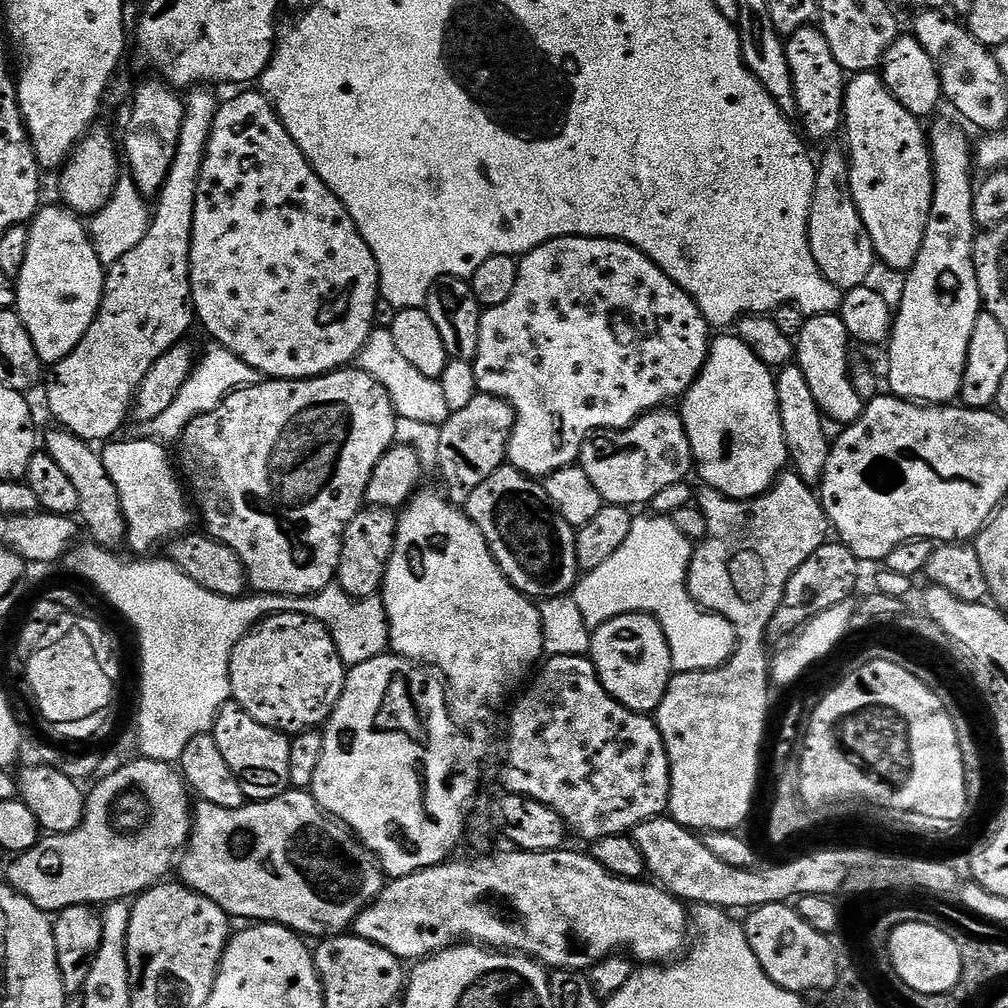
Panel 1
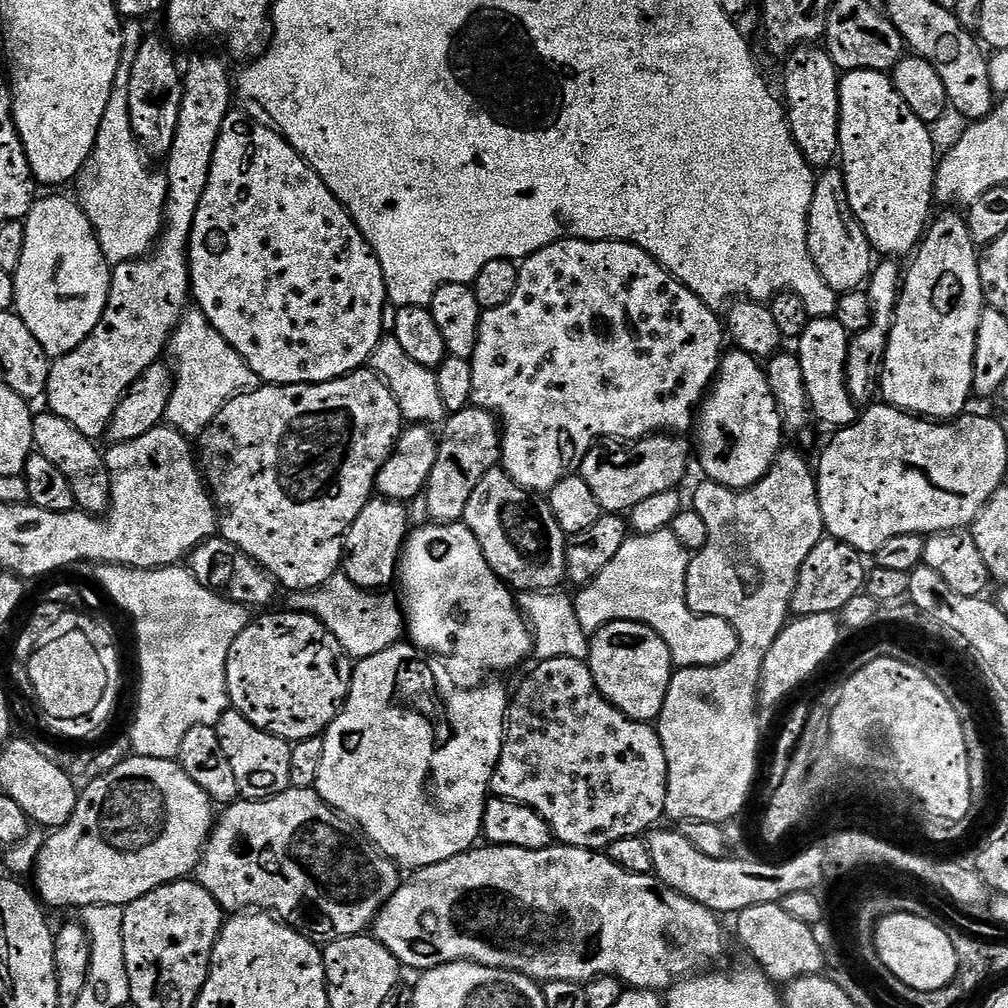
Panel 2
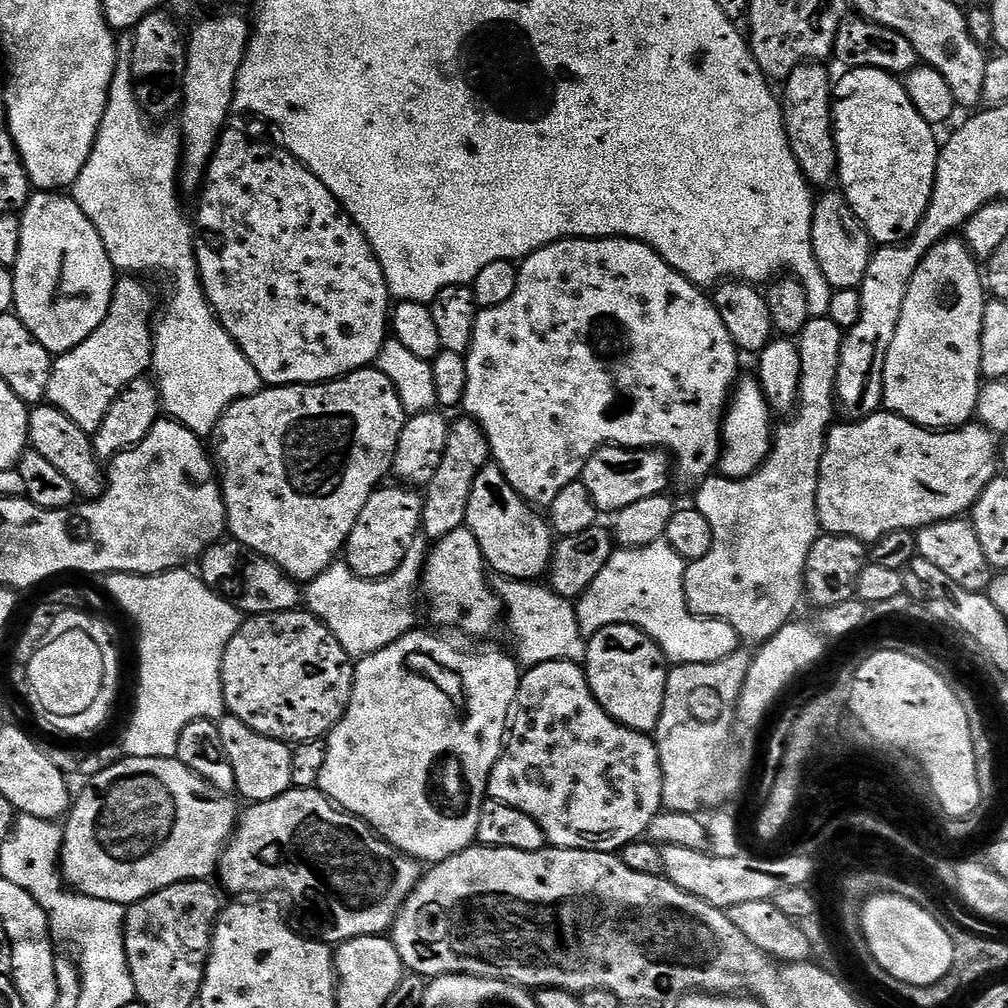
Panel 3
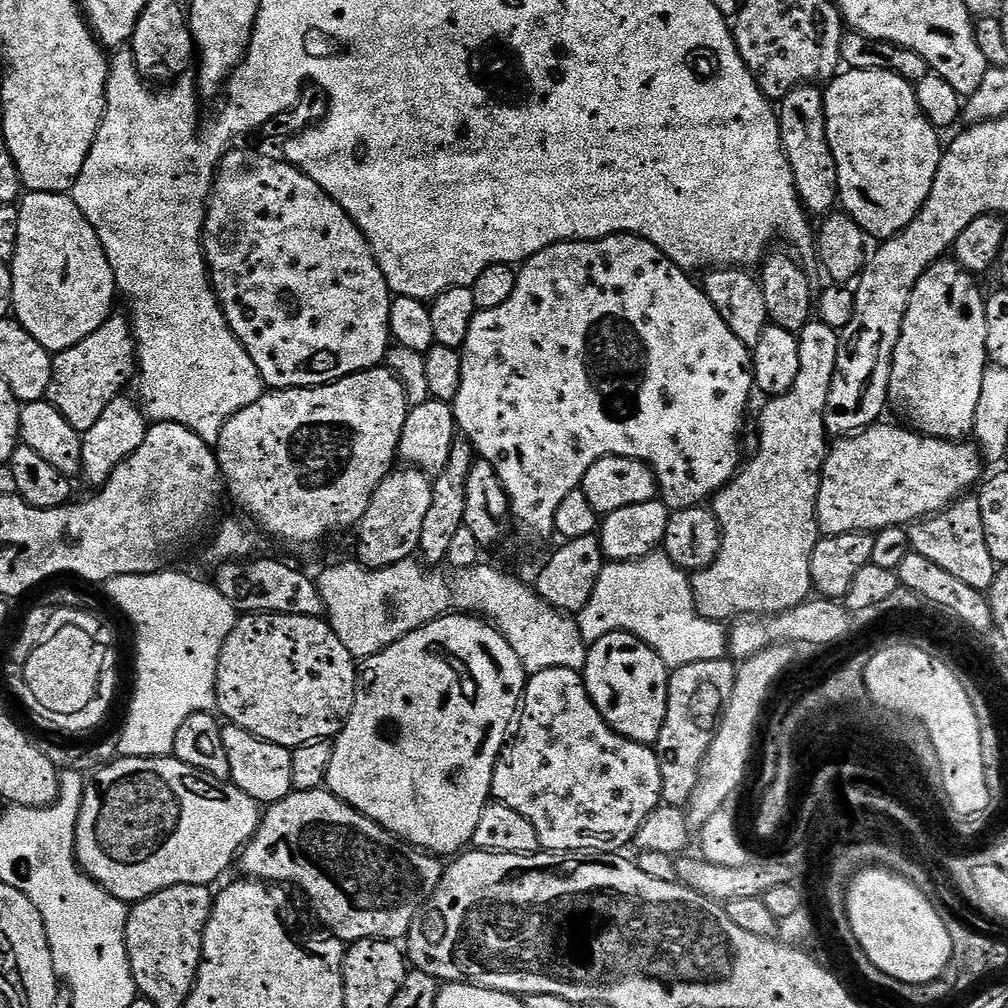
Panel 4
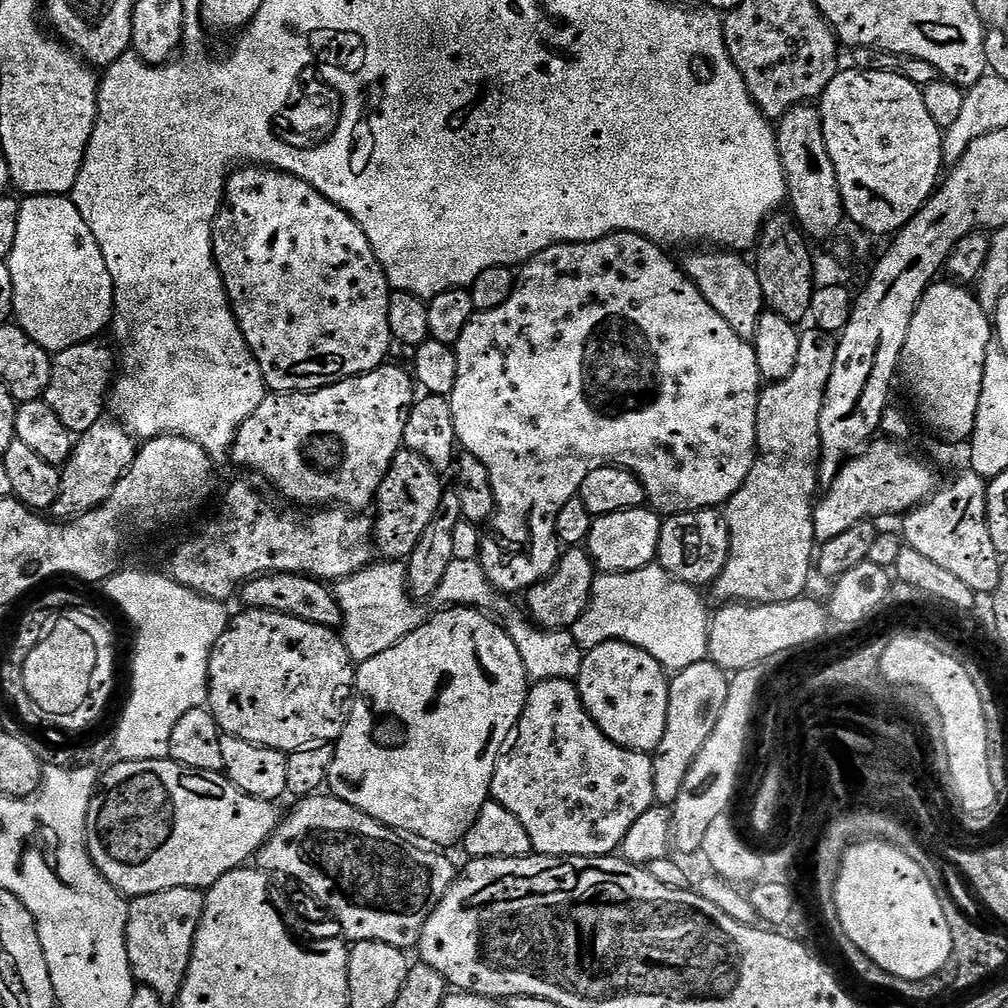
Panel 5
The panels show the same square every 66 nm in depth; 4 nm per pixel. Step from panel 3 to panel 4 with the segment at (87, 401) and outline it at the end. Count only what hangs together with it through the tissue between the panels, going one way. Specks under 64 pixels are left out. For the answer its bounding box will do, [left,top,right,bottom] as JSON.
[46,314,138,433]

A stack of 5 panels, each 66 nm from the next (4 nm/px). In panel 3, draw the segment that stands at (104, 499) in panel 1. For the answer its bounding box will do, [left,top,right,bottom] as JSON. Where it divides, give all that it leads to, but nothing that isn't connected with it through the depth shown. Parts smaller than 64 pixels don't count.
[28,402,106,498]

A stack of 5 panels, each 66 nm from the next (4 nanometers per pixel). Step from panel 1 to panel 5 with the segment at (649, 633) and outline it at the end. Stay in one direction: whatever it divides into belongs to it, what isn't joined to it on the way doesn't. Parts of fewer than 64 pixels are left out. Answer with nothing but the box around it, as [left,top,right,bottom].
[578,640,669,754]

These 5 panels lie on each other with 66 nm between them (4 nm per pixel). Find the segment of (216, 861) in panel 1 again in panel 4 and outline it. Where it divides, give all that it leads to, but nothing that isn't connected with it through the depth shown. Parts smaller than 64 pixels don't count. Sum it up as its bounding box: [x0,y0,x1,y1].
[238,788,445,942]

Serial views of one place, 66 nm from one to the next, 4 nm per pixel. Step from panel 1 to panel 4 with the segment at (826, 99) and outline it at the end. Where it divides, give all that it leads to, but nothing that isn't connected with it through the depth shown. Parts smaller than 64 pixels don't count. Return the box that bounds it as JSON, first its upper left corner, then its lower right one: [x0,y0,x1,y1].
[778,84,840,218]

